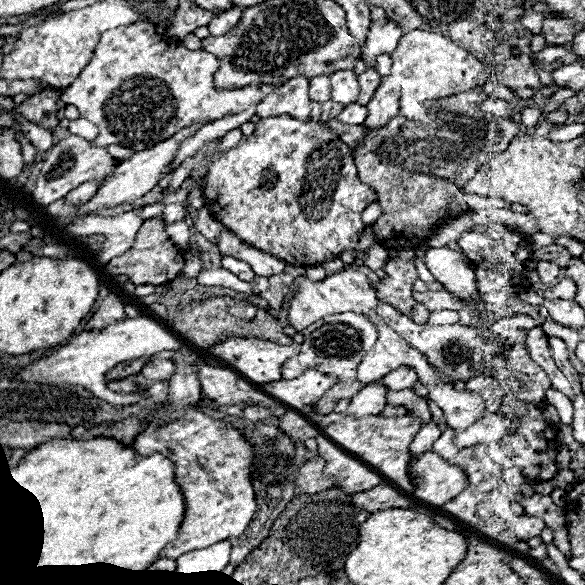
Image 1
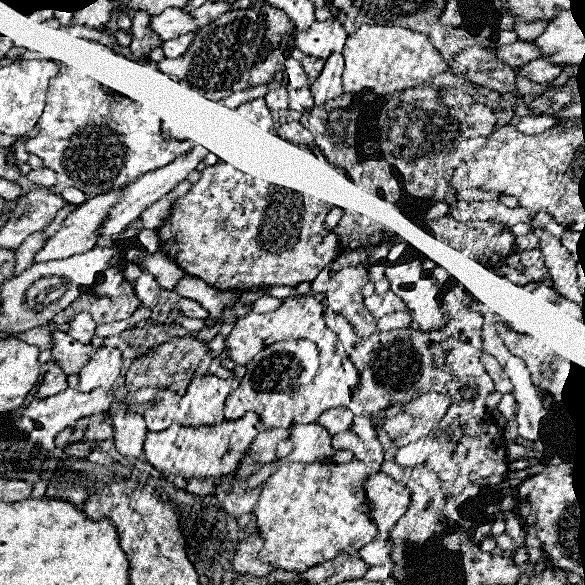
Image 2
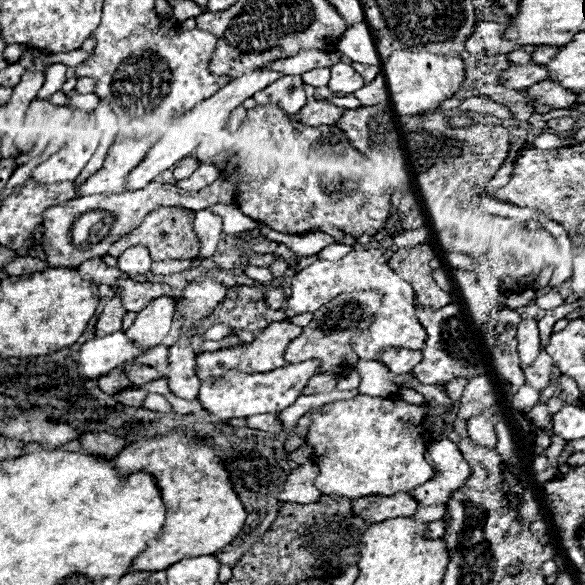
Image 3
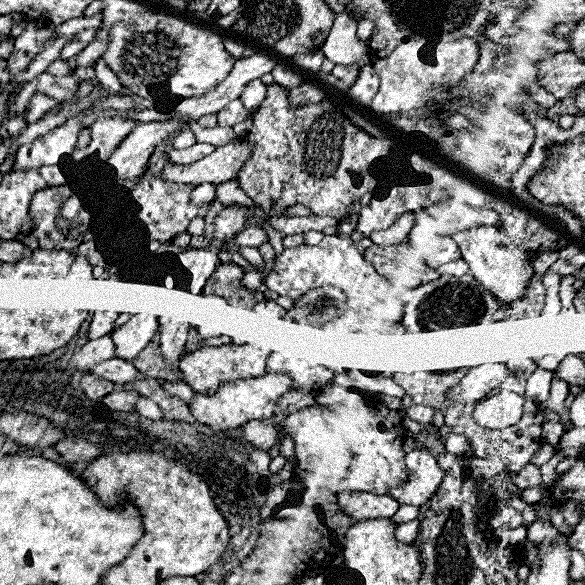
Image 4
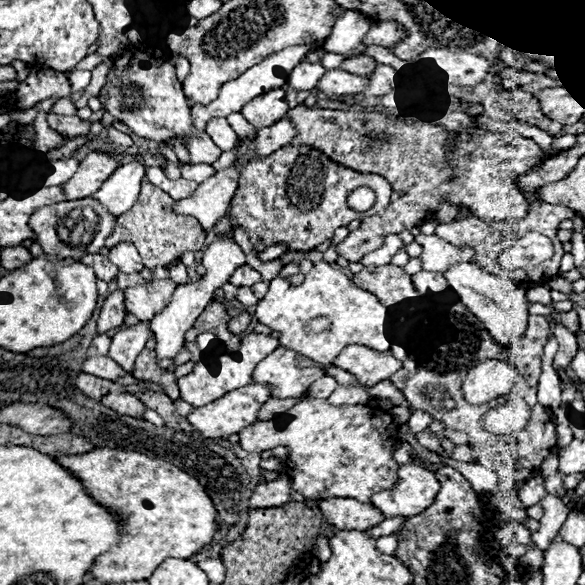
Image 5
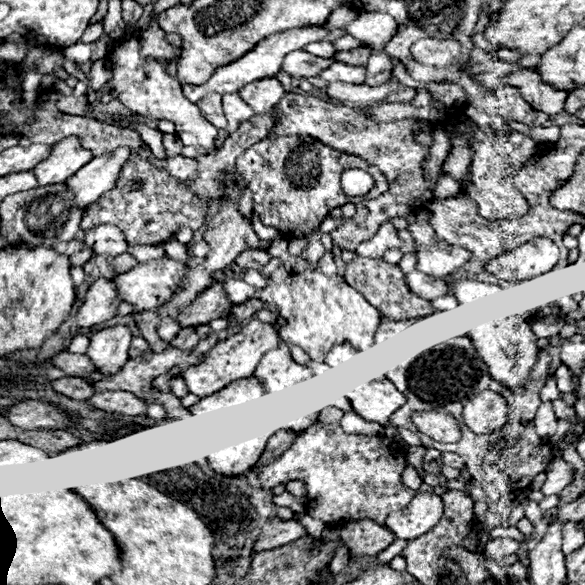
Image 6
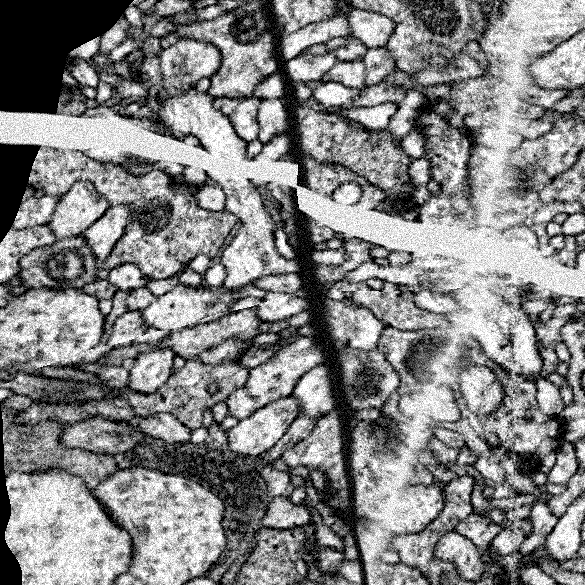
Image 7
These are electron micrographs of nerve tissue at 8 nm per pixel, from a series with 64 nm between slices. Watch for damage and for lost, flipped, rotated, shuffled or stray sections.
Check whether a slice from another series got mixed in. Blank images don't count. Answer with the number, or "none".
none

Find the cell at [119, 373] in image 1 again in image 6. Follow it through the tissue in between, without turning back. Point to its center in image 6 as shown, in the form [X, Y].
[77, 389]

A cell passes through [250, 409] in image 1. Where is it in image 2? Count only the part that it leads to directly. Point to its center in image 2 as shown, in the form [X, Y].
[193, 486]

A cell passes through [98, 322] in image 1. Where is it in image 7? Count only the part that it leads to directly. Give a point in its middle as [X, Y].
[129, 332]

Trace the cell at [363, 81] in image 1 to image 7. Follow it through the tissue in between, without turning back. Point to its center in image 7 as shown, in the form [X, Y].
[355, 51]

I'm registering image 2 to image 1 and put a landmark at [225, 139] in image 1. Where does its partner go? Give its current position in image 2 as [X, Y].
[177, 184]

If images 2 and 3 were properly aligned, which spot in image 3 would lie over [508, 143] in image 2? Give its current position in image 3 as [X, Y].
[524, 159]

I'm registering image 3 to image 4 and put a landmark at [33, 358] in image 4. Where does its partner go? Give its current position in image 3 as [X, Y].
[46, 355]

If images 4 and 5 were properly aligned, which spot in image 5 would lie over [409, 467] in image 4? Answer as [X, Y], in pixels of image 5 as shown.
[404, 473]

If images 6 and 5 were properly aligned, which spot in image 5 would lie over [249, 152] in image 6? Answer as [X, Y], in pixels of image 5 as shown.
[250, 174]

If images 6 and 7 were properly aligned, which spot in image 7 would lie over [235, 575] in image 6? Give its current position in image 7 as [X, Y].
[252, 547]

